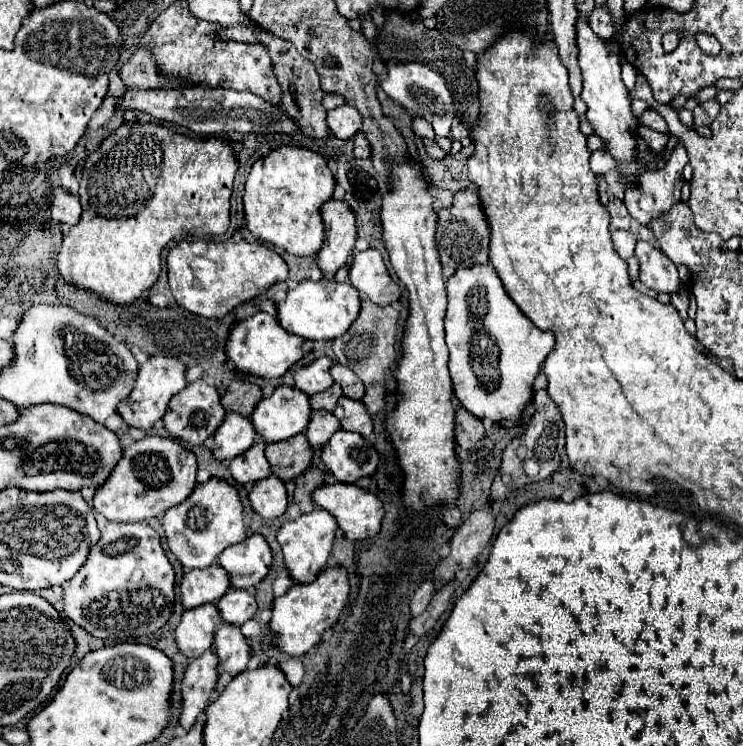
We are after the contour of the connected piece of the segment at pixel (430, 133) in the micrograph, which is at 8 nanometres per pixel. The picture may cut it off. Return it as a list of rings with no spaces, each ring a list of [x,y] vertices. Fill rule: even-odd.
[[[413,118],[412,128],[419,137],[428,138],[431,140],[436,139],[436,134],[433,130],[432,125],[425,121],[423,118]]]

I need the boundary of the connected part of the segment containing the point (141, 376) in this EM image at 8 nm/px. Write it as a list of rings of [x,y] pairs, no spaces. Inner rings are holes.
[[[149,357],[145,363],[139,365],[137,371],[137,381],[133,391],[129,393],[129,397],[125,397],[125,401],[121,401],[121,405],[117,405],[117,413],[121,415],[121,419],[129,425],[129,427],[137,427],[137,429],[151,429],[155,425],[155,421],[159,421],[165,415],[167,403],[169,399],[179,393],[185,387],[185,365],[175,359],[175,357]]]

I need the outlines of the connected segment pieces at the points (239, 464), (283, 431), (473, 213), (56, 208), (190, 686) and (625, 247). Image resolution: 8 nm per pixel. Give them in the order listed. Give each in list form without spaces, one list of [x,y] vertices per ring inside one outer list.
[[[259,439],[257,445],[253,445],[251,449],[247,449],[245,453],[241,453],[229,463],[229,473],[237,483],[247,485],[271,475],[271,467],[265,459],[263,449],[265,449],[265,443]]]
[[[281,385],[257,403],[249,419],[265,443],[277,443],[303,433],[309,413],[309,397],[295,387]]]
[[[475,189],[455,193],[453,203],[439,211],[437,251],[441,255],[441,263],[447,265],[447,267],[453,267],[453,269],[489,263],[489,257],[487,257],[487,251],[489,251],[489,225],[485,221],[481,201],[479,201]]]
[[[57,187],[55,197],[51,203],[51,219],[57,223],[69,223],[75,225],[81,217],[81,205],[79,205],[79,195]]]
[[[211,649],[189,663],[179,687],[179,693],[181,693],[179,725],[183,729],[191,729],[197,715],[205,711],[217,679],[219,679],[217,657],[213,657]]]
[[[611,231],[611,239],[613,239],[613,247],[615,251],[625,259],[629,261],[631,265],[631,279],[637,281],[639,279],[639,261],[635,259],[635,235],[629,233],[629,231]]]

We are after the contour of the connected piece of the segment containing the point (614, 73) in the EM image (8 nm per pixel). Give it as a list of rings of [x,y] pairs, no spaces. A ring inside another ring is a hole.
[[[579,13],[577,19],[577,49],[579,49],[579,67],[583,75],[583,93],[581,99],[587,103],[587,119],[595,127],[595,133],[605,139],[605,151],[611,153],[619,161],[619,171],[627,183],[627,175],[637,175],[645,171],[643,163],[637,163],[635,157],[635,139],[639,121],[631,115],[631,99],[629,89],[621,81],[621,63],[619,55],[607,51],[605,43],[591,31],[585,15]]]

